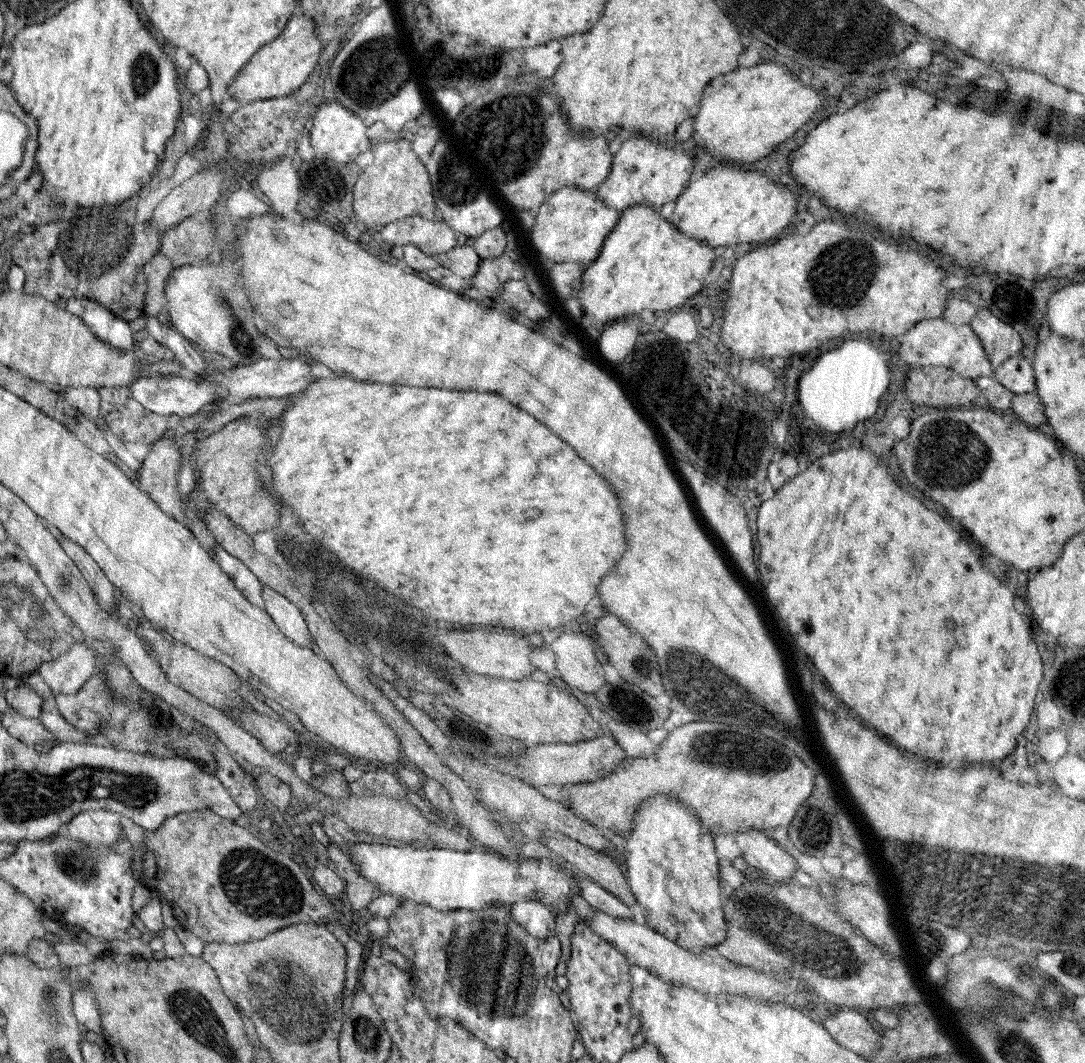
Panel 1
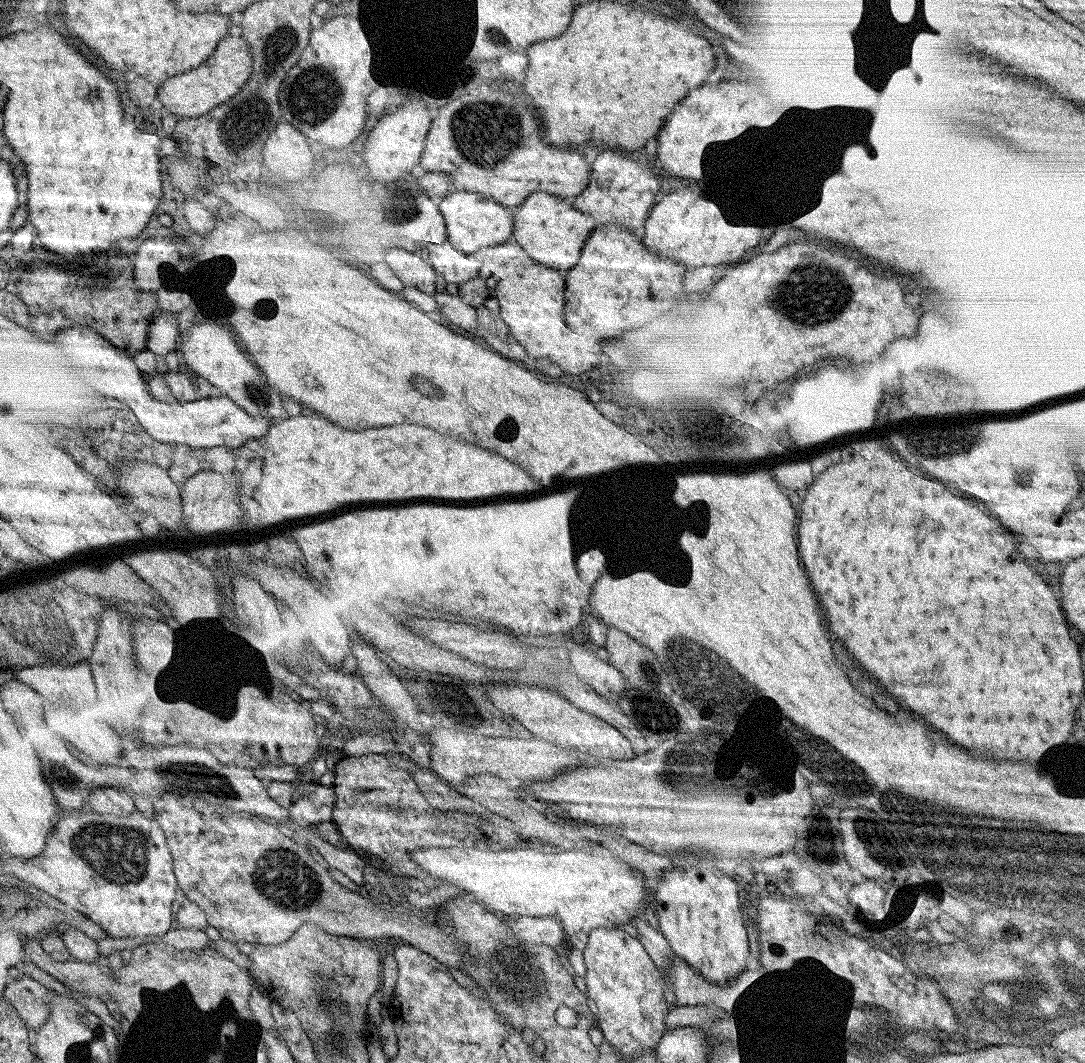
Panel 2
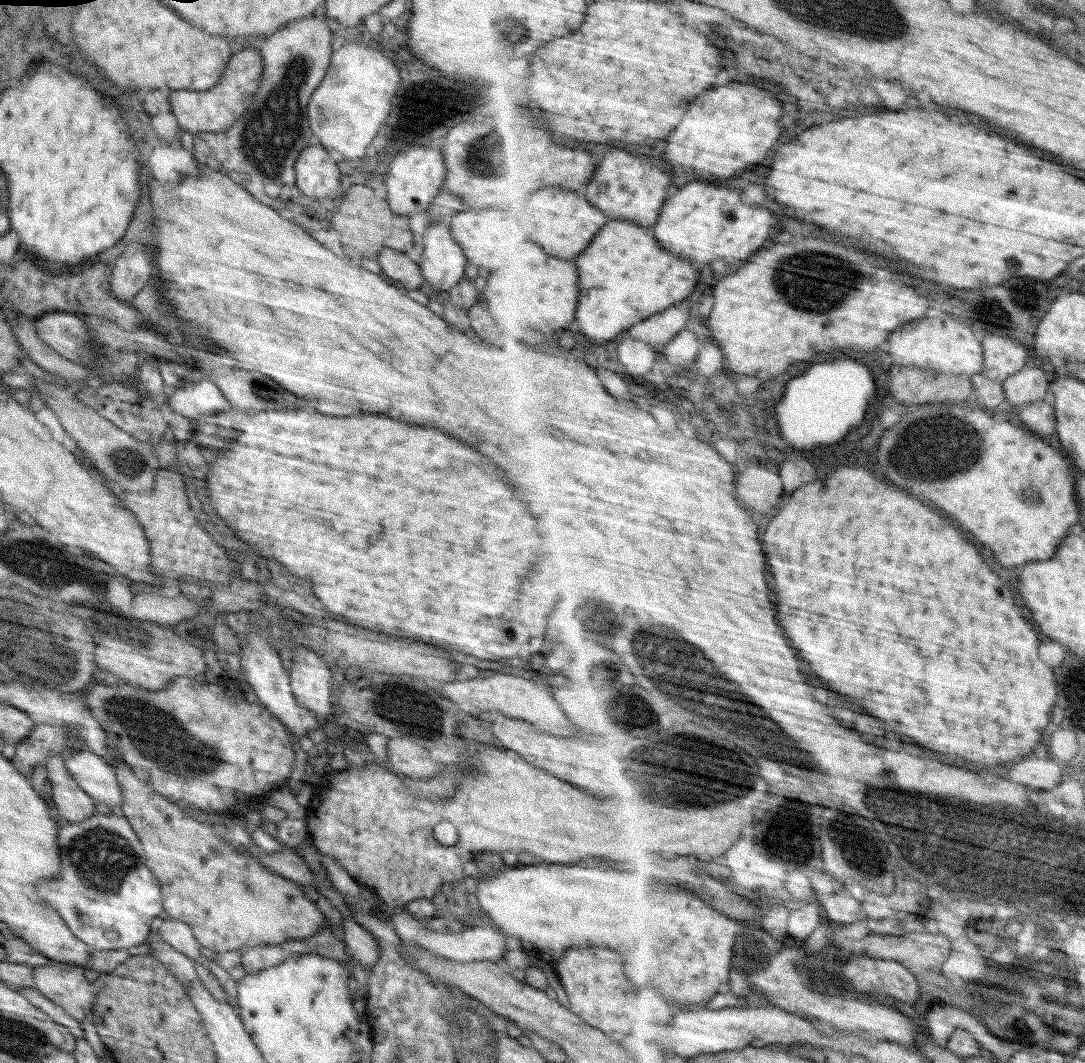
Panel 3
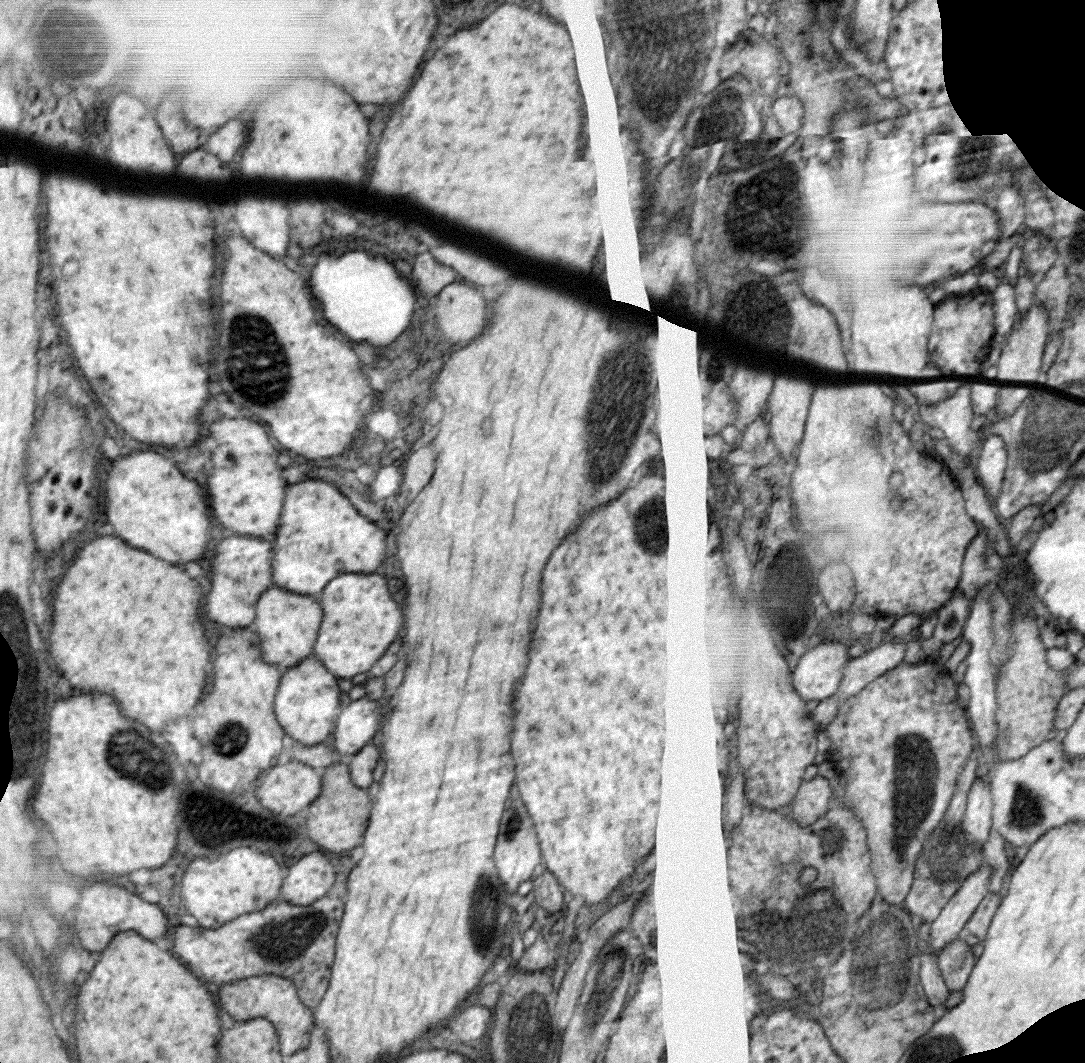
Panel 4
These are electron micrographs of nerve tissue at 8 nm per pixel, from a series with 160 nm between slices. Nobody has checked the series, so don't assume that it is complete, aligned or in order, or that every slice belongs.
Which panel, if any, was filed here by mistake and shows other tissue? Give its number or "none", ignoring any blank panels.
none

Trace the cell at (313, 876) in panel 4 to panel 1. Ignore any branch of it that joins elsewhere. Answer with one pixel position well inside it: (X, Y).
(337, 134)

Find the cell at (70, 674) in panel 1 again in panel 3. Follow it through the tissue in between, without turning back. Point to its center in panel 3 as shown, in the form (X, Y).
(45, 706)

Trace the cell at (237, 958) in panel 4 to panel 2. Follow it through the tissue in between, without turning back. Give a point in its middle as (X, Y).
(228, 143)

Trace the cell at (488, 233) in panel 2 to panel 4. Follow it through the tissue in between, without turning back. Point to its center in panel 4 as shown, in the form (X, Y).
(308, 701)

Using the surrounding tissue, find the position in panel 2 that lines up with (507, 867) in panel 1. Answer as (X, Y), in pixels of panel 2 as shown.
(528, 869)

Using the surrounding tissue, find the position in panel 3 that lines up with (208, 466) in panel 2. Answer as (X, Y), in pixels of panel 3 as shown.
(198, 444)

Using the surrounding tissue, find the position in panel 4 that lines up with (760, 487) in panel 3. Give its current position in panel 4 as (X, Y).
(444, 313)

